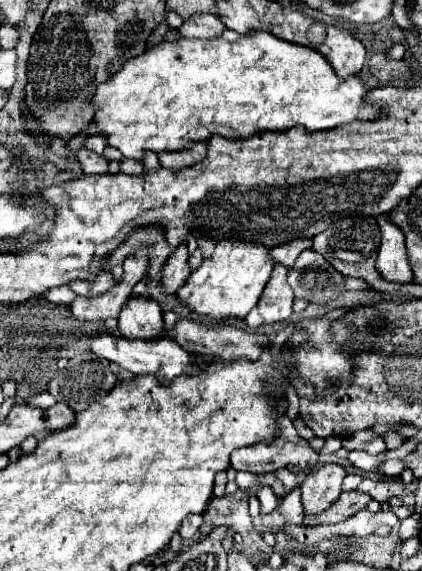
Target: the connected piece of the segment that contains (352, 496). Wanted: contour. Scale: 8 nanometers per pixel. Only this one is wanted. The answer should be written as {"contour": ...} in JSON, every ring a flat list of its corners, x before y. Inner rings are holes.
{"contour":[[341,492,341,496,337,498,337,502,333,502,325,512,313,516,313,518,305,518,305,522,317,522,317,524,337,524,343,522,351,516,355,516,355,512,359,512,361,508,365,508,369,504,371,496,367,494,359,494,359,492]]}

